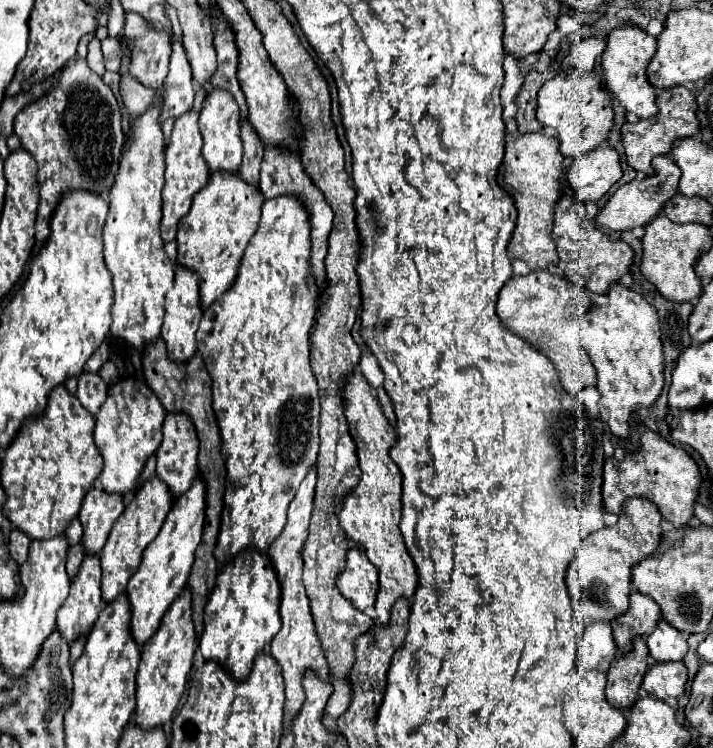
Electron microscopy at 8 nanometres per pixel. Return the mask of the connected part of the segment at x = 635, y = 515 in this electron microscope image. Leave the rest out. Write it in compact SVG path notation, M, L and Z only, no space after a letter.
M628 498L620 520L586 538L568 566L568 590L586 624L604 620L610 622L628 610L632 568L650 556L662 538L662 516L658 508L644 498Z

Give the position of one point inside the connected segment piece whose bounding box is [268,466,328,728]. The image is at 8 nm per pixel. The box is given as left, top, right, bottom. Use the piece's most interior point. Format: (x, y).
(296, 647)

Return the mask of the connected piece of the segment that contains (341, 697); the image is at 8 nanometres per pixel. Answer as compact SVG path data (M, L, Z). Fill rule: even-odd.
M332 682L334 684L334 694L330 696L328 700L328 706L326 706L326 716L324 716L324 722L330 730L336 728L336 720L348 710L350 706L350 688L346 686L346 682Z

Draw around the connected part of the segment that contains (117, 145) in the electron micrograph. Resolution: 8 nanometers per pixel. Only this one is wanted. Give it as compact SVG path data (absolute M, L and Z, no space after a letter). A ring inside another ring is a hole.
M76 58L62 68L58 84L52 86L48 94L36 98L18 112L14 132L20 136L22 148L38 162L40 208L36 218L36 240L42 244L50 236L50 216L64 190L86 188L96 194L106 194L112 188L124 144L122 112L102 76L90 70L86 58Z

